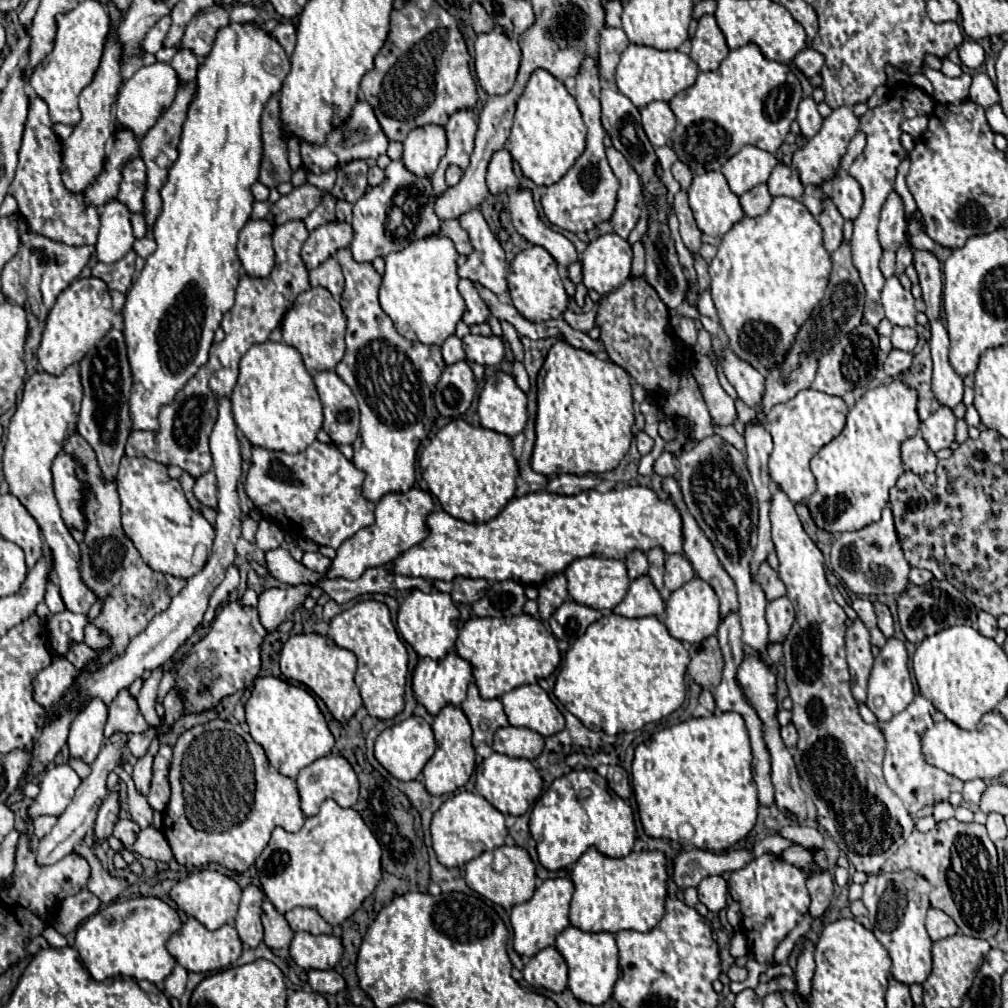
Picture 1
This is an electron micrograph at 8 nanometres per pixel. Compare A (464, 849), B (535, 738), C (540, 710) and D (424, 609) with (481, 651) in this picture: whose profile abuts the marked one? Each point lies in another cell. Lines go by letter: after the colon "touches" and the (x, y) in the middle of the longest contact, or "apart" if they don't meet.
A: apart
B: apart
C: touches (519, 686)
D: touches (457, 635)

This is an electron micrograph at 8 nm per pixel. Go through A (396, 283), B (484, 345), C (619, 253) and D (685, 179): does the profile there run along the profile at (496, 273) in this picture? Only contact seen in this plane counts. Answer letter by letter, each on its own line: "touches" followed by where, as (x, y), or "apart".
A: touches (457, 271)
B: apart
C: apart
D: apart

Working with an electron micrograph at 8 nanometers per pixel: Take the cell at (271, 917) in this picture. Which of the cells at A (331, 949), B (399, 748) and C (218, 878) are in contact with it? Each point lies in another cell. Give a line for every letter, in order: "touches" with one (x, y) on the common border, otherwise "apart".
A: touches (291, 940)
B: apart
C: apart

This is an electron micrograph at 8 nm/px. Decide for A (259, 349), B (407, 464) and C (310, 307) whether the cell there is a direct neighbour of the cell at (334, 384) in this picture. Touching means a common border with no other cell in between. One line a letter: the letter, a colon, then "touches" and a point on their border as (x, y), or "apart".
A: touches (319, 399)
B: touches (356, 401)
C: touches (323, 370)

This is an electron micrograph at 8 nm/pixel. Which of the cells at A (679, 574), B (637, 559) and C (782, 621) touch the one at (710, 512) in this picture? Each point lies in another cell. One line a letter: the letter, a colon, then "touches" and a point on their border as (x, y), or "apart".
A: apart
B: apart
C: touches (766, 622)

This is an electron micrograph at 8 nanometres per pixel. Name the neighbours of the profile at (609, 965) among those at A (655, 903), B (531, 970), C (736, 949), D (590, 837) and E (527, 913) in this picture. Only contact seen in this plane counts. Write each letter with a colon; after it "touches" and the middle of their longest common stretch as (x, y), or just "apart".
A: touches (591, 931)
B: touches (565, 964)
C: apart
D: apart
E: touches (559, 933)

